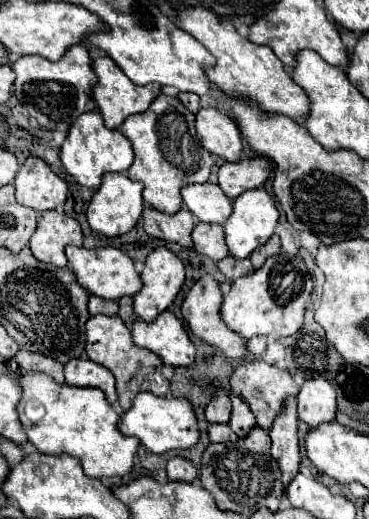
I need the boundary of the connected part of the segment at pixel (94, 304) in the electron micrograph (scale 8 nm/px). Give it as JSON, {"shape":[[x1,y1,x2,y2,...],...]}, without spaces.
{"shape":[[90,294,90,300,88,300,88,310,90,310,90,314,116,314,116,312,118,312,118,302,100,300,98,296]]}

